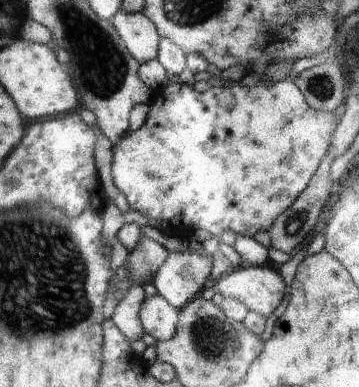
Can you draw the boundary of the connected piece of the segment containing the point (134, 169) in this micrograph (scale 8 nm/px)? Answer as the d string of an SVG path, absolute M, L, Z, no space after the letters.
M269 78L258 85L248 87L231 83L227 87L212 86L205 92L196 91L193 86L180 82L167 83L158 88L152 97L150 111L145 123L136 131L128 131L120 141L113 146L112 175L116 187L126 195L130 209L139 211L155 223L155 227L168 236L178 237L191 234L194 229L204 229L219 239L224 231L234 231L238 236L253 238L257 233L268 232L272 222L308 187L313 173L318 169L322 158L331 147L332 133L337 126L334 112L312 109L302 95L299 87L290 80L273 83Z

